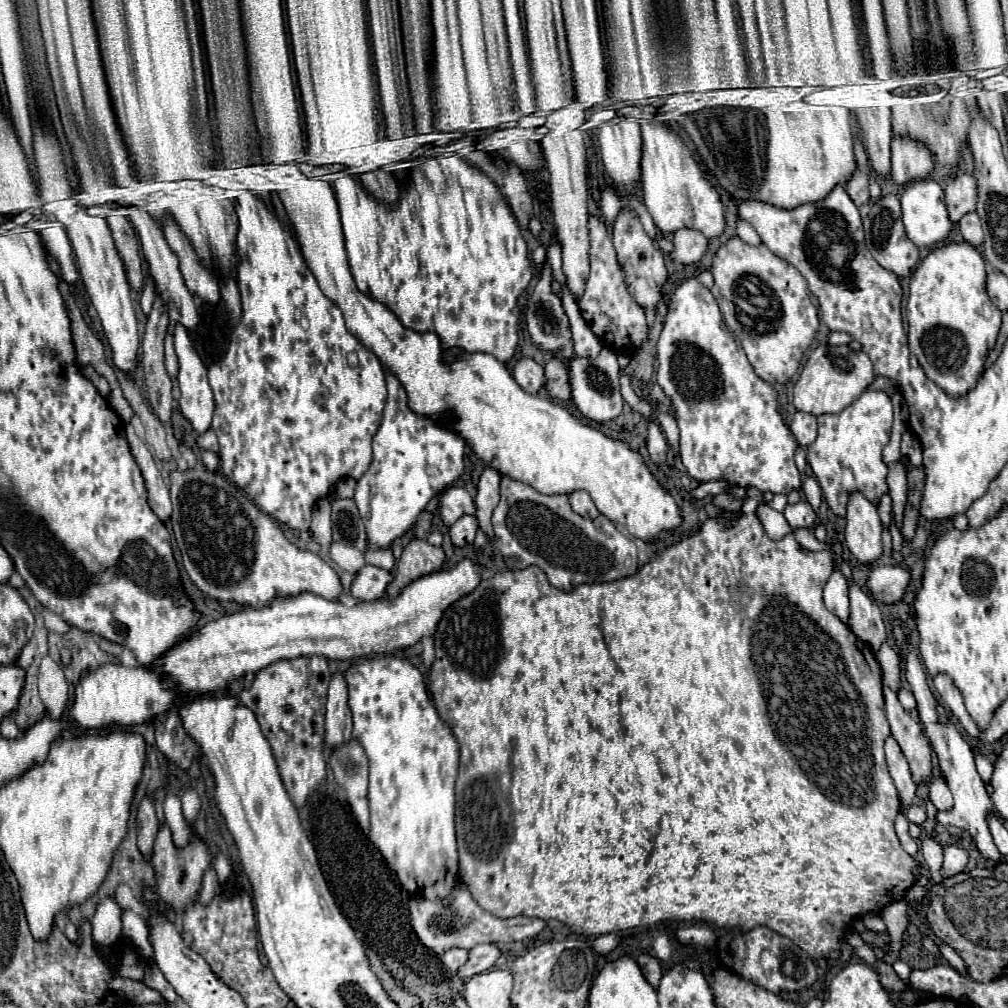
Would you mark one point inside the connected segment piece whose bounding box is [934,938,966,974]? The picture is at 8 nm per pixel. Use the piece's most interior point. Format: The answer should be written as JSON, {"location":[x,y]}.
{"location":[955,960]}

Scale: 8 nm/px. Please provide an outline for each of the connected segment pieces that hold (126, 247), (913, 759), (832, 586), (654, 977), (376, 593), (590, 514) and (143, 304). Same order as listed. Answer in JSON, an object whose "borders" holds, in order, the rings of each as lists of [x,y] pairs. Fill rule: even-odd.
{"borders":[[[[108,220],[116,250],[120,258],[126,264],[126,276],[128,284],[134,290],[140,290],[142,286],[142,274],[140,274],[140,256],[138,256],[138,244],[134,244],[134,228],[128,220]]],[[[884,688],[886,700],[886,718],[890,722],[890,730],[894,740],[898,742],[902,754],[910,764],[910,774],[916,786],[926,782],[926,762],[930,760],[930,774],[932,770],[932,748],[926,734],[920,730],[920,724],[898,704],[896,692]]],[[[834,572],[824,586],[824,604],[842,622],[848,622],[848,588],[842,572]]],[[[642,954],[636,958],[636,962],[642,966],[642,972],[644,972],[644,978],[654,986],[658,988],[660,984],[660,978],[662,978],[662,970],[660,970],[660,964],[656,958],[648,956],[648,954]]],[[[364,566],[354,578],[350,594],[360,600],[378,600],[384,596],[384,590],[390,580],[392,574],[388,570],[376,566]]],[[[576,490],[576,492],[568,494],[568,498],[570,498],[570,506],[574,508],[576,514],[580,514],[584,518],[596,518],[600,514],[598,508],[594,506],[594,502],[592,502],[592,498],[590,498],[588,492]]],[[[149,277],[145,280],[144,287],[140,293],[140,308],[148,316],[154,302],[154,279]]]]}

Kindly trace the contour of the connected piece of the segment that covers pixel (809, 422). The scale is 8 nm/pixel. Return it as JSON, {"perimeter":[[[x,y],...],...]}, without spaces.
{"perimeter":[[[796,412],[794,420],[790,424],[790,430],[792,430],[792,434],[796,436],[796,440],[802,448],[810,446],[816,440],[816,416]]]}

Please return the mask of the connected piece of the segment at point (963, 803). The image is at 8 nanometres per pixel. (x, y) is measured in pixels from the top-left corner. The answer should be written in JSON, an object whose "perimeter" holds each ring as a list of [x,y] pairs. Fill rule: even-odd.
{"perimeter":[[[948,722],[948,724],[942,724],[942,728],[934,728],[932,748],[934,748],[936,756],[938,756],[942,776],[946,776],[946,782],[948,782],[952,794],[954,794],[954,808],[950,812],[937,813],[936,822],[938,824],[954,824],[954,826],[966,830],[970,834],[972,842],[976,844],[978,852],[982,854],[982,858],[1000,864],[1002,862],[1002,854],[998,852],[998,848],[996,848],[996,844],[992,840],[990,828],[988,828],[988,818],[994,814],[992,800],[990,800],[990,794],[986,792],[984,780],[980,778],[980,774],[976,770],[974,754],[970,750],[970,746],[966,744],[966,740],[958,732],[958,728],[952,722]]]}

